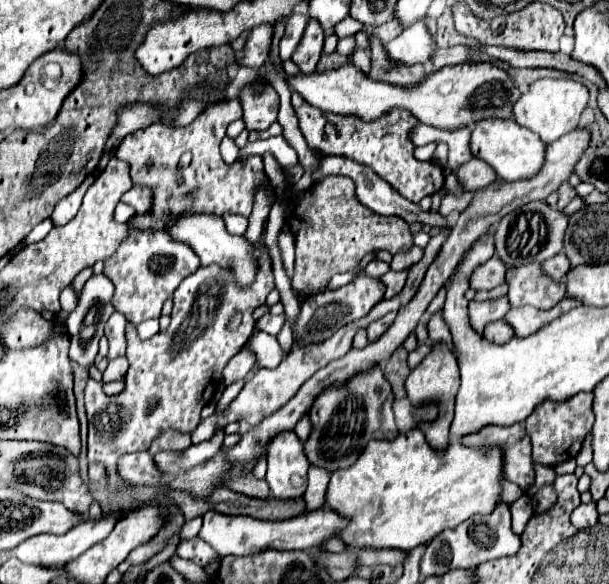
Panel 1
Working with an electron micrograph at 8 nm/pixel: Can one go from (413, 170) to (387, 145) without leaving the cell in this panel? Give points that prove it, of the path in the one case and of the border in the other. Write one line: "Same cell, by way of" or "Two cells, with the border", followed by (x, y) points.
Same cell, by way of (412, 170)

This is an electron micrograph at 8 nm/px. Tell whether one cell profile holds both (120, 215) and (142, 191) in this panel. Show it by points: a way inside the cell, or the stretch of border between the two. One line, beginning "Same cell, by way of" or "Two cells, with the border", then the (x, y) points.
Two cells, with the border (121, 201), (125, 202), (126, 204), (130, 204), (130, 206), (133, 206), (135, 208), (135, 215)

